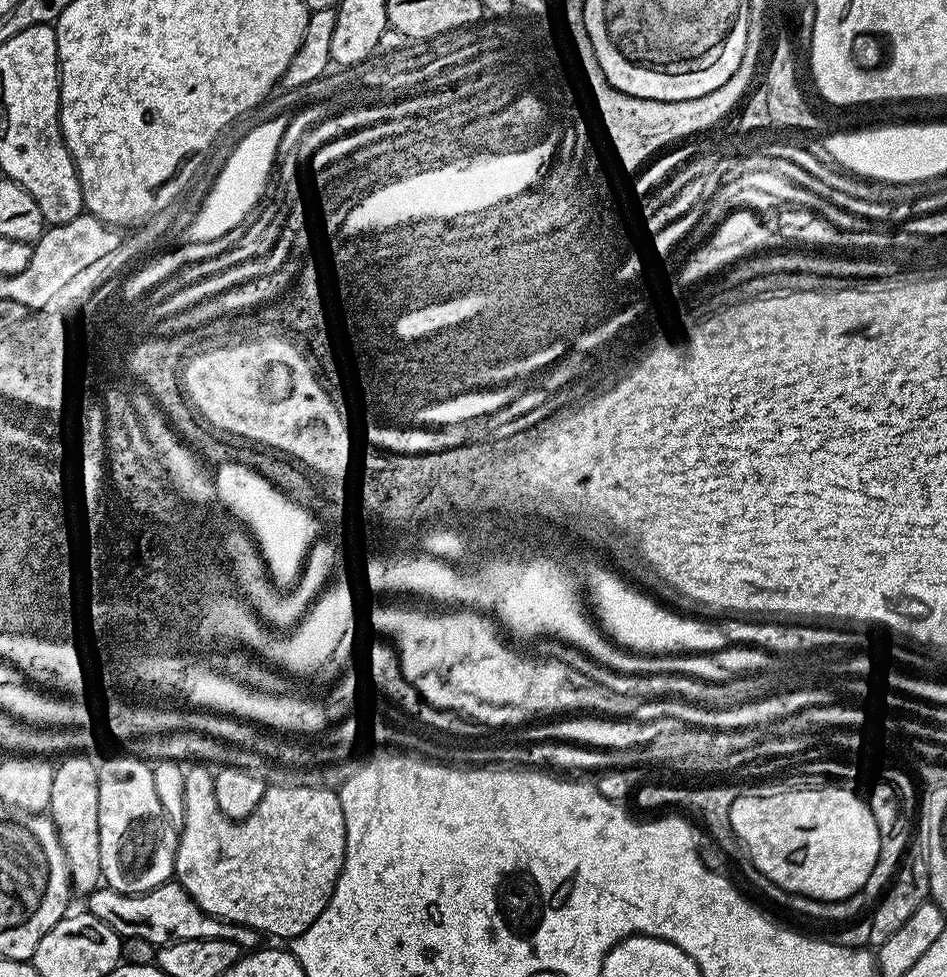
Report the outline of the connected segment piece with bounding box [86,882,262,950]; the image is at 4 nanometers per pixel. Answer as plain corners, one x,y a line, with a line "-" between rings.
169,882
141,896
123,896
113,888
101,886
94,892
87,893
87,911
91,912
106,926
113,928
121,938
128,936
132,940
145,940
148,944
163,946
187,940
229,940
241,950
255,950
261,947
261,933
252,928
243,928
241,924
230,924
219,920
217,916
207,916
186,894
182,885

